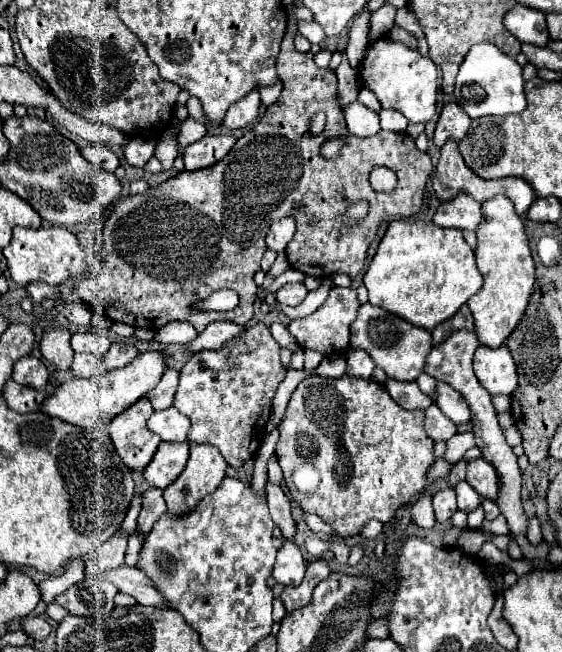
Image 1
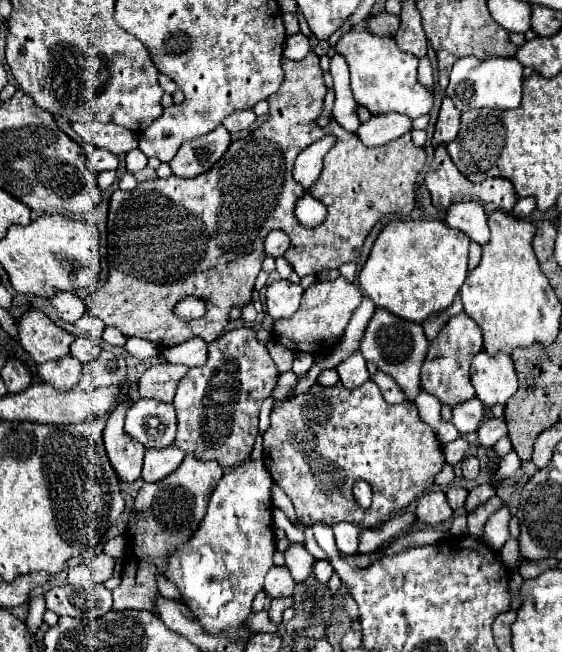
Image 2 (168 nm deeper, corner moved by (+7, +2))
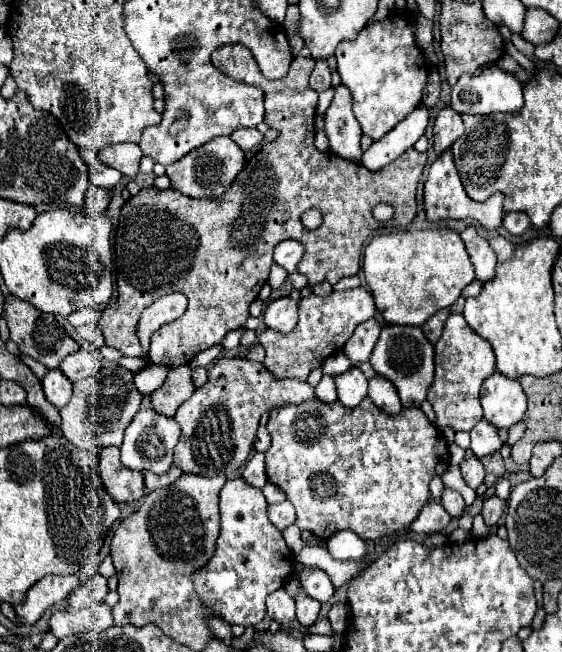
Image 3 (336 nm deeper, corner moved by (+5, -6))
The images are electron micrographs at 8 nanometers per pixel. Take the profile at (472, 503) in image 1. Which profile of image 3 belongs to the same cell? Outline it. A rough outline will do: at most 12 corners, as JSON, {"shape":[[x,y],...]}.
{"shape":[[443,491],[441,505],[451,517],[461,517],[465,501],[457,491]]}

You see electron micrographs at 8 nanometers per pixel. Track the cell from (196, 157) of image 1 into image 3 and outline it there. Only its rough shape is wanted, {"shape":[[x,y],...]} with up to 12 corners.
{"shape":[[217,137],[167,165],[171,187],[217,197],[245,153]]}

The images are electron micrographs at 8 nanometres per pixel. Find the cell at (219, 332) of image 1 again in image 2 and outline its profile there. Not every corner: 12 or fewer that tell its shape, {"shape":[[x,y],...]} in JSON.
{"shape":[[191,339],[179,347],[163,349],[171,363],[201,367],[201,339]]}

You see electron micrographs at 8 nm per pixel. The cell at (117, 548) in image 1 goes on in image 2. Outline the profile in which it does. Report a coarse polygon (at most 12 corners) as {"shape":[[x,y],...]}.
{"shape":[[109,555],[89,559],[85,567],[91,571],[93,583],[105,583],[113,573]]}

